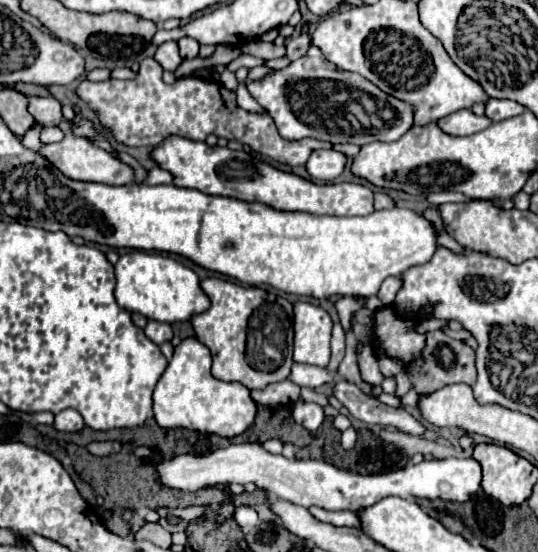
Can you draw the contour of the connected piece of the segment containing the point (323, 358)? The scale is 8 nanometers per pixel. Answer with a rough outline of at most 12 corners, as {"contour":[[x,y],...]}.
{"contour":[[294,305],[294,361],[326,367],[332,319]]}

